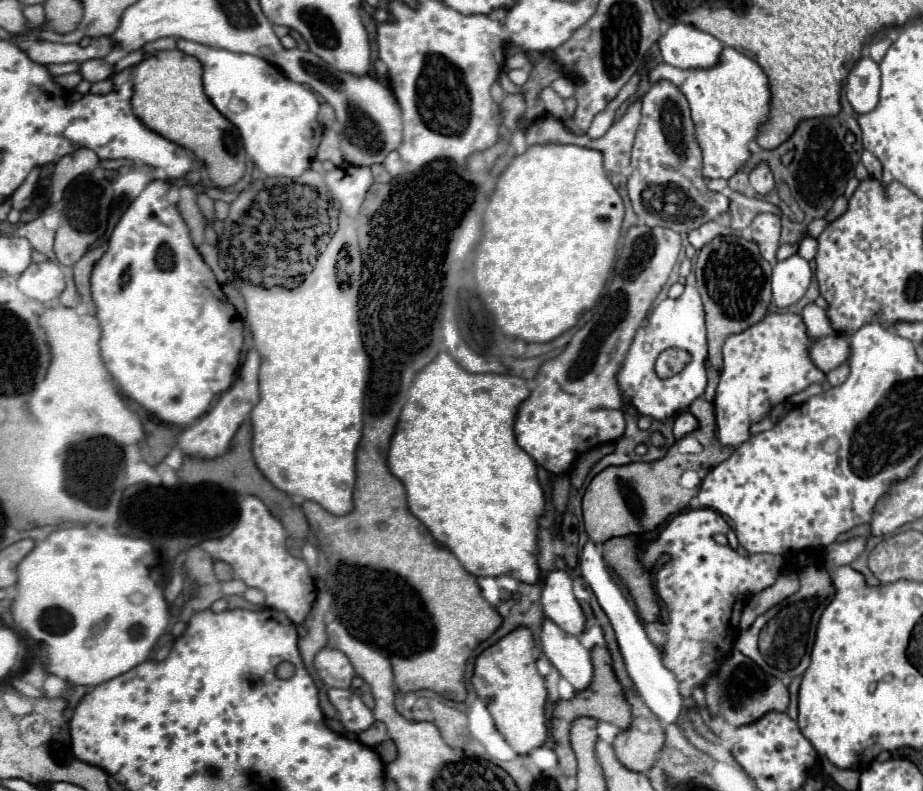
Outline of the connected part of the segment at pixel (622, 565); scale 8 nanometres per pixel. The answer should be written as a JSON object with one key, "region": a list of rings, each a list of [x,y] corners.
{"region":[[[612,537],[602,543],[602,553],[608,567],[614,569],[622,583],[626,583],[640,617],[644,621],[656,621],[660,615],[660,607],[656,601],[650,573],[640,565],[638,559],[638,537]]]}

